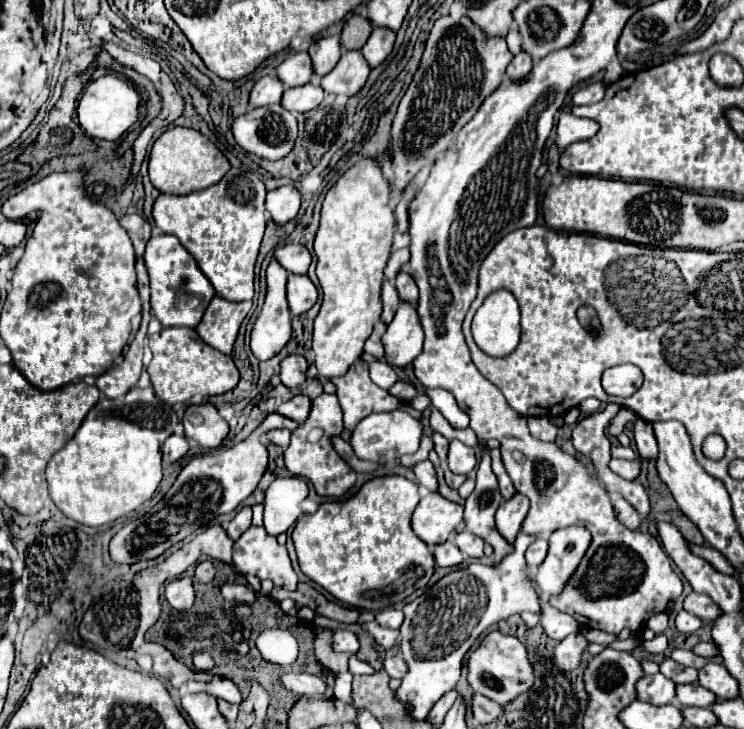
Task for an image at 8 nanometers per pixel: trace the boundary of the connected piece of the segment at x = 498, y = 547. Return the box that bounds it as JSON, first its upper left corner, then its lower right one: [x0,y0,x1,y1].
[463,441,513,563]

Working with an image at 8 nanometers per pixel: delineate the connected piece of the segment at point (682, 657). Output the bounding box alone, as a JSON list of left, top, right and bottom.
[671,649,707,669]

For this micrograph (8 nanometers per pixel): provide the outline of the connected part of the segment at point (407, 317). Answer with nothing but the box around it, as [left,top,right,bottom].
[383,303,423,369]

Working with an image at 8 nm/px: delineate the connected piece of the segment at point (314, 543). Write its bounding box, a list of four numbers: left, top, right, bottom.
[291,475,435,609]

